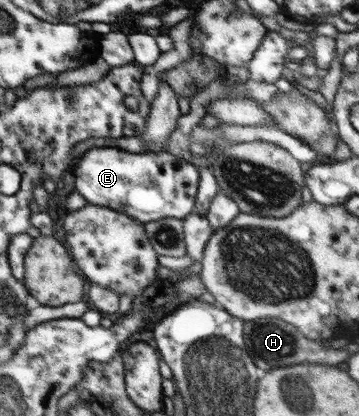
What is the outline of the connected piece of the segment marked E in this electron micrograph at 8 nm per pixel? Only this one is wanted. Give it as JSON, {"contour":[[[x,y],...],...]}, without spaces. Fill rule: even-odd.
{"contour":[[[98,147],[88,149],[78,160],[74,188],[88,203],[122,211],[143,223],[161,218],[183,220],[196,204],[199,171],[168,151],[130,153],[119,147]]]}

